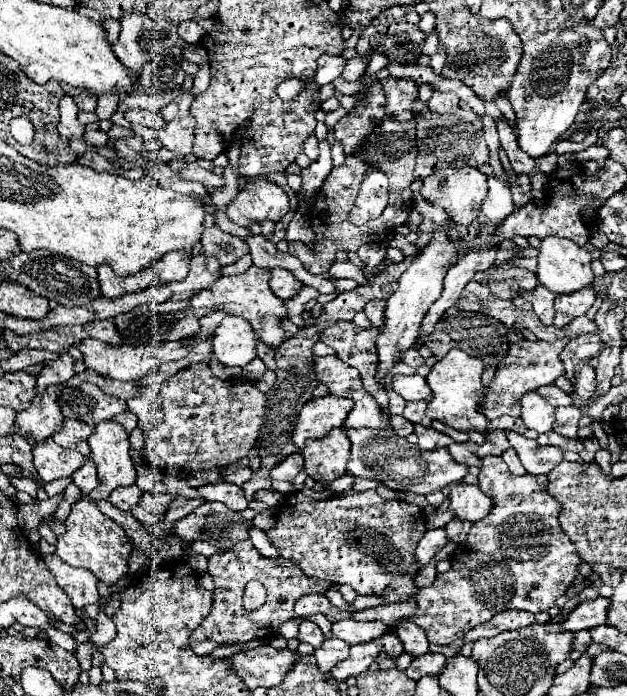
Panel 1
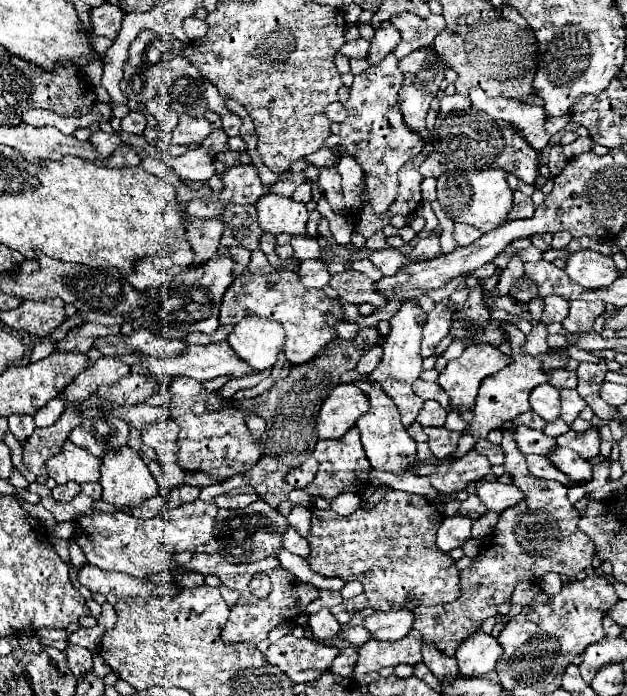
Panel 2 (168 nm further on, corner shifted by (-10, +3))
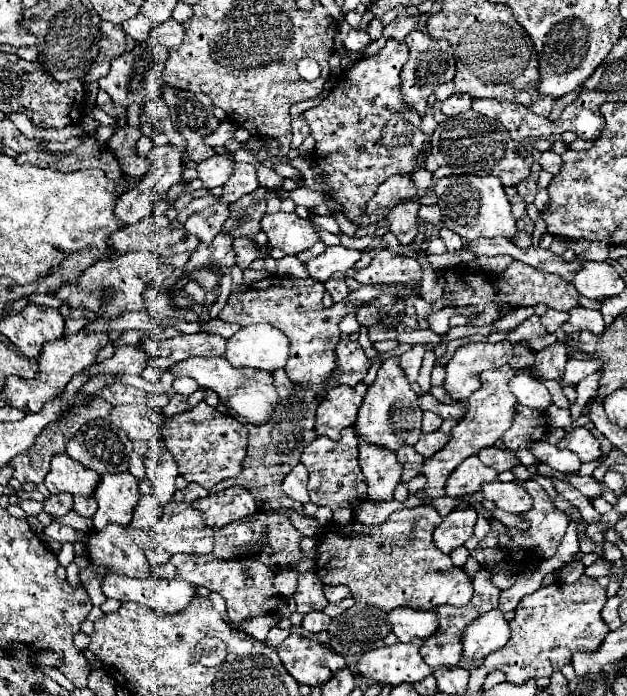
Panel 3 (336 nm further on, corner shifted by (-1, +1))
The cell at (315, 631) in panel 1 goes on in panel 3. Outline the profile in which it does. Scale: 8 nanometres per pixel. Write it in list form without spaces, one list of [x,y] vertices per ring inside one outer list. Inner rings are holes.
[[[313,611],[313,613],[307,613],[303,617],[301,627],[307,633],[319,633],[319,631],[327,631],[329,629],[329,623],[331,623],[331,619],[323,611]]]

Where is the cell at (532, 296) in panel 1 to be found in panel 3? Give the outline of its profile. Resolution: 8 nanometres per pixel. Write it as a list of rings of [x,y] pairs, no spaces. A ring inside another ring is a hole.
[[[547,309],[543,315],[541,315],[541,323],[543,327],[549,331],[549,333],[555,333],[563,321],[567,321],[569,313],[563,313],[563,311],[555,311],[555,309]]]

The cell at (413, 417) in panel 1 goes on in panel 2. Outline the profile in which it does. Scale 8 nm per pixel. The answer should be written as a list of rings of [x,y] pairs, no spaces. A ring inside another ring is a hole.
[[[426,401],[424,409],[418,415],[418,423],[422,427],[442,427],[446,421],[446,409],[436,401]]]

